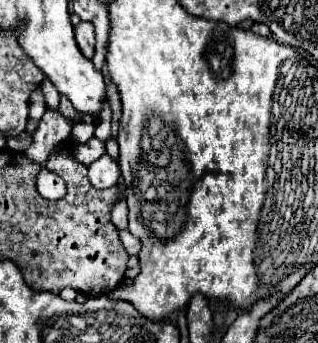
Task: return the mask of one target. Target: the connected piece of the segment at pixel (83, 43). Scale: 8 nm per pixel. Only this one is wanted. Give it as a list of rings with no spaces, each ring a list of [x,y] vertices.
[[[79,22],[75,26],[75,40],[77,40],[77,46],[83,52],[83,56],[91,58],[93,50],[95,50],[95,30],[93,30],[93,24],[91,22]]]

